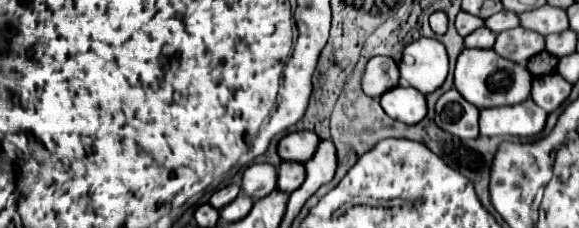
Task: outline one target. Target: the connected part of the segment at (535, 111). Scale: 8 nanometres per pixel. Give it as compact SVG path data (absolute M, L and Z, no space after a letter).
M532 99L512 107L484 109L480 111L480 135L532 137L544 129L546 115L548 113L544 113L544 109L540 109Z

